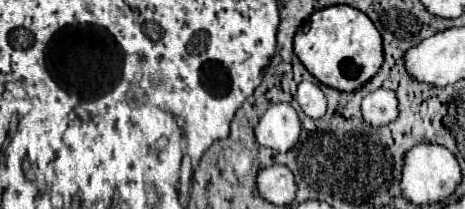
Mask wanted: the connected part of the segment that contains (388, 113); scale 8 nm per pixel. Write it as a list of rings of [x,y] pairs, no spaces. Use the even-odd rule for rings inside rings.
[[[385,88],[371,92],[369,96],[365,96],[361,104],[361,112],[365,122],[369,122],[371,126],[385,126],[393,122],[399,116],[399,102],[395,92]]]

